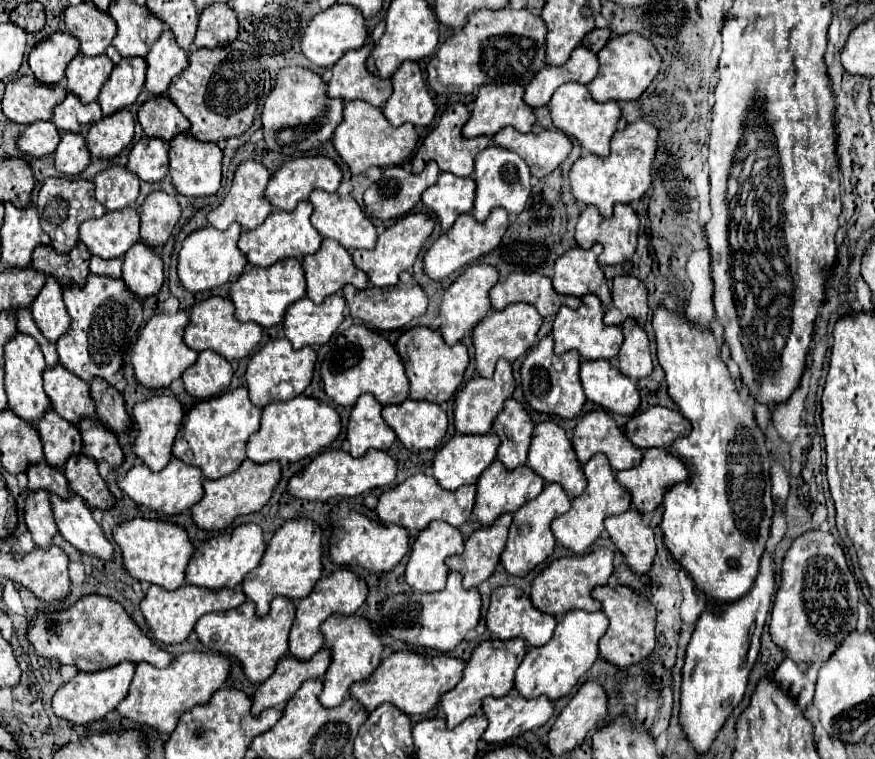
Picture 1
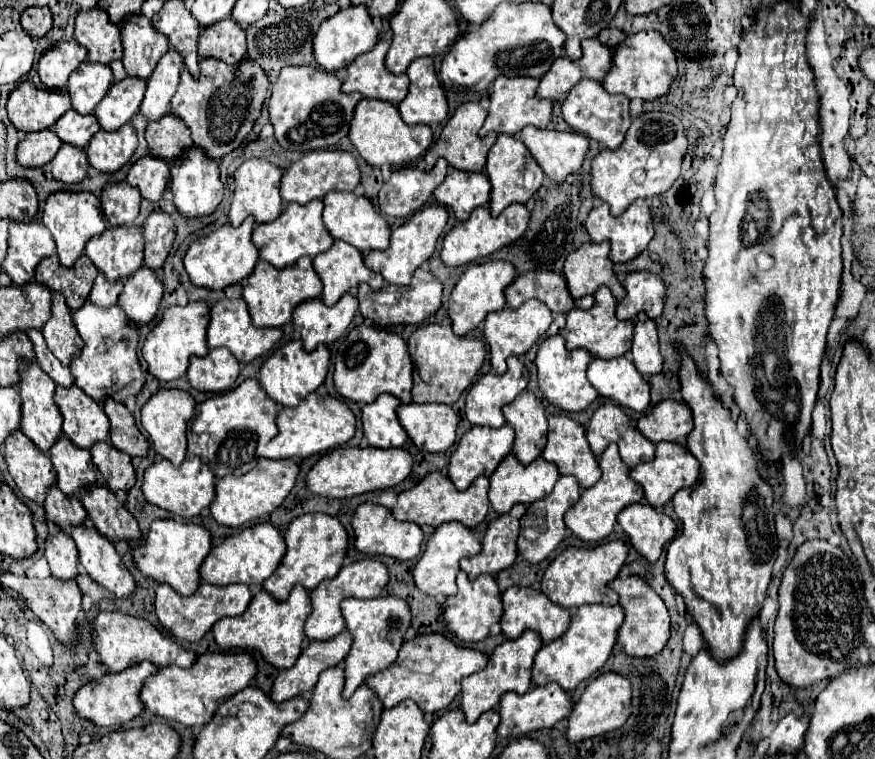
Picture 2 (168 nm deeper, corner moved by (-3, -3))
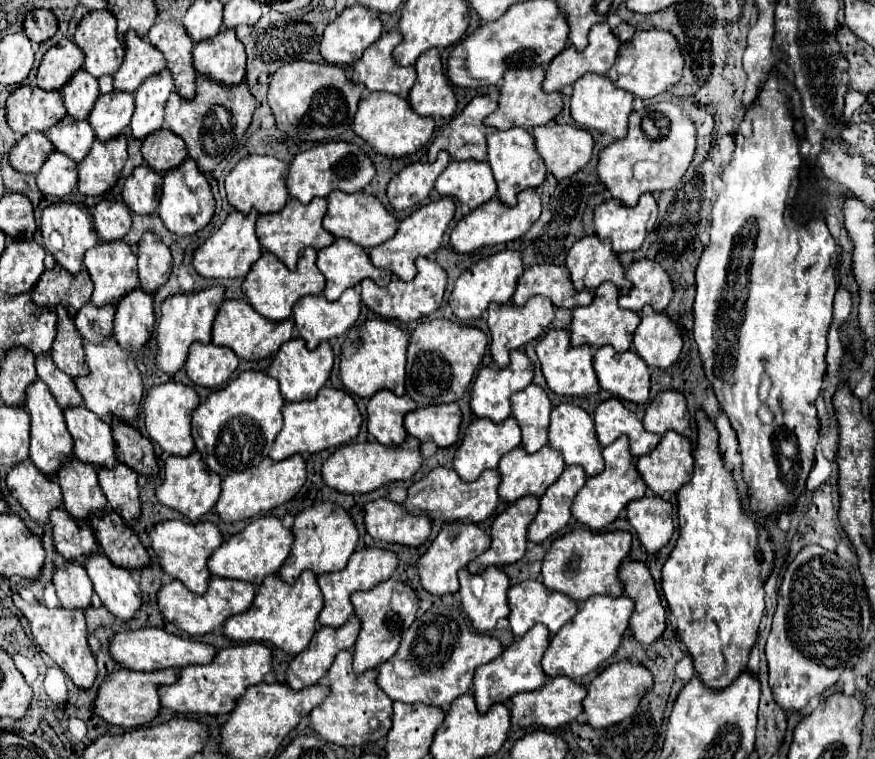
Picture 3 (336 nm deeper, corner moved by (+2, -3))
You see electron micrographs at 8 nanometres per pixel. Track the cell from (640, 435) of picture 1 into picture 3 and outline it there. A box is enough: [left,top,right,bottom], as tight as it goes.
[644,391,690,435]

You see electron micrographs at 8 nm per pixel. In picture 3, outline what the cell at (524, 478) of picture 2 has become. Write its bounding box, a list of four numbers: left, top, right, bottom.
[498,447,564,501]

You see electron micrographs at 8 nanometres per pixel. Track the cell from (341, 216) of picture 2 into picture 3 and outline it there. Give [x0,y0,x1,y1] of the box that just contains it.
[324,191,398,249]

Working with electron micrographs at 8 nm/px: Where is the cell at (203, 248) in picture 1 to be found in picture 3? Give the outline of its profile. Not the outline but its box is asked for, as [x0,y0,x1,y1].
[194,211,262,279]

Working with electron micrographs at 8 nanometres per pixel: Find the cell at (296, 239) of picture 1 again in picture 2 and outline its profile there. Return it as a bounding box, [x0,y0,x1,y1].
[253,199,333,269]

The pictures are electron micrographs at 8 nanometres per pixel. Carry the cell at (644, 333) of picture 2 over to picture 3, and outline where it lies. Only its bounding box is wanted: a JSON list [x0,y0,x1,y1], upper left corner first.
[634,307,682,369]

